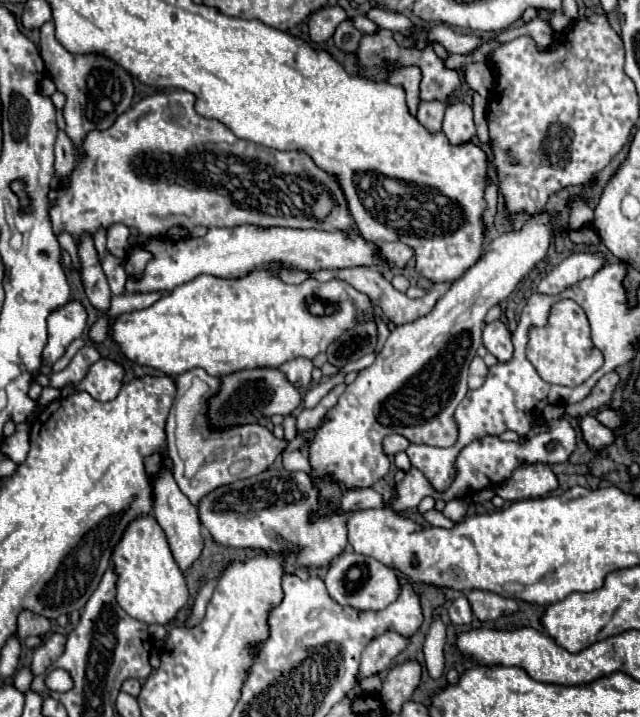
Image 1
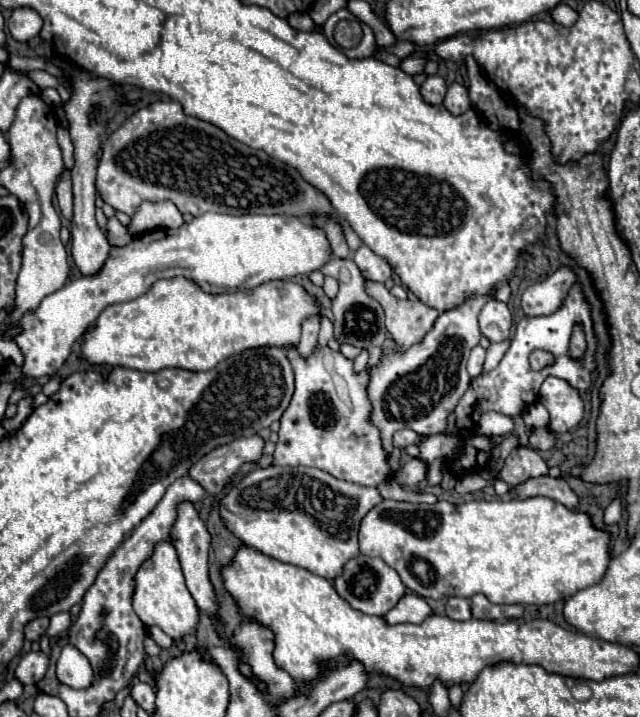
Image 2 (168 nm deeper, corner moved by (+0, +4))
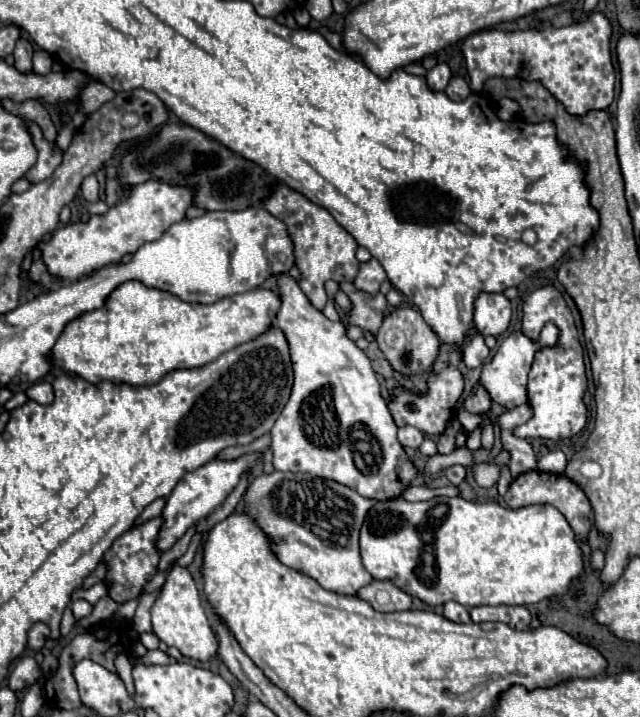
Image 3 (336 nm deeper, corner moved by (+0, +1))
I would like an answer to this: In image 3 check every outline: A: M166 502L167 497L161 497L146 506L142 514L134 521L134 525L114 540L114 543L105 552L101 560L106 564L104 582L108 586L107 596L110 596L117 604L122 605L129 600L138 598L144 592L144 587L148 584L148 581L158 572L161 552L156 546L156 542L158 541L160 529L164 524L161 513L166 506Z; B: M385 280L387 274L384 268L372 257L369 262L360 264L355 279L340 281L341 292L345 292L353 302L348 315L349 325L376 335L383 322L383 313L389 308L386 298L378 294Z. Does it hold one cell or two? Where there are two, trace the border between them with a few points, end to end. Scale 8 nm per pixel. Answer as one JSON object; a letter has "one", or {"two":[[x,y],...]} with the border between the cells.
{"A":{"two":[[160,515],[156,515],[138,525],[133,525]]},"B":{"two":[[352,280],[352,285],[357,290],[370,295],[377,294]]}}

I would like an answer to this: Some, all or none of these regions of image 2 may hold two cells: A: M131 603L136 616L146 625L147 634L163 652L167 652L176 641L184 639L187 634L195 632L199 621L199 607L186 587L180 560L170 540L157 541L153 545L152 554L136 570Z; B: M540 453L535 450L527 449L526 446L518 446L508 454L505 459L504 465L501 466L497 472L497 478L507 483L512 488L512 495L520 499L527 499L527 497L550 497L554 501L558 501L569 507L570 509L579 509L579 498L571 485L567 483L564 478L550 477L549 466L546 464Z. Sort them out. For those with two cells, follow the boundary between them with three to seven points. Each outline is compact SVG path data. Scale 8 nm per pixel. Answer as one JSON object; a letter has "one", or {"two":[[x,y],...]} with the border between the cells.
{"A":{"two":[[147,628],[153,625],[159,626],[176,640]]},"B":{"two":[[549,474],[532,477],[512,488]]}}

